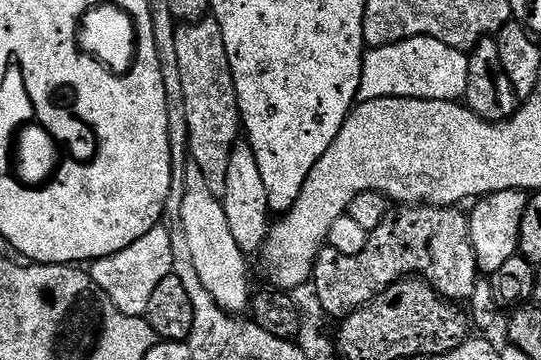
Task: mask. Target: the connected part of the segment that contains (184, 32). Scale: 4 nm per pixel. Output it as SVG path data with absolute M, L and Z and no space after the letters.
M214 16L177 26L176 60L180 62L180 83L184 87L184 107L188 115L188 157L200 167L208 187L221 195L228 179L228 159L232 159L232 151L240 141L242 119L228 63L228 47L224 47L224 31L220 31L220 23Z

